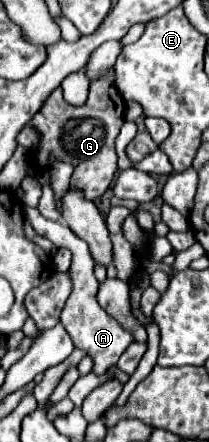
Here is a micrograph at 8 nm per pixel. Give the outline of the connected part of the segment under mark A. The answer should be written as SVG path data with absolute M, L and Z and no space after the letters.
M23 206L23 212L25 212L25 218L31 222L31 226L41 234L45 236L47 240L51 240L57 248L67 248L71 250L73 254L73 262L71 262L71 280L73 280L73 292L61 312L61 324L65 326L67 334L71 336L75 348L81 348L83 352L87 352L95 366L93 366L93 372L95 374L105 374L111 366L117 364L119 356L127 350L129 344L135 342L135 338L131 336L131 332L127 332L111 314L107 314L97 298L95 298L95 292L97 292L97 280L95 280L95 274L93 274L93 266L91 266L91 254L89 254L89 248L87 248L87 242L81 240L79 236L75 236L67 224L63 222L51 222L51 220L45 220L37 208L31 208L31 206Z

